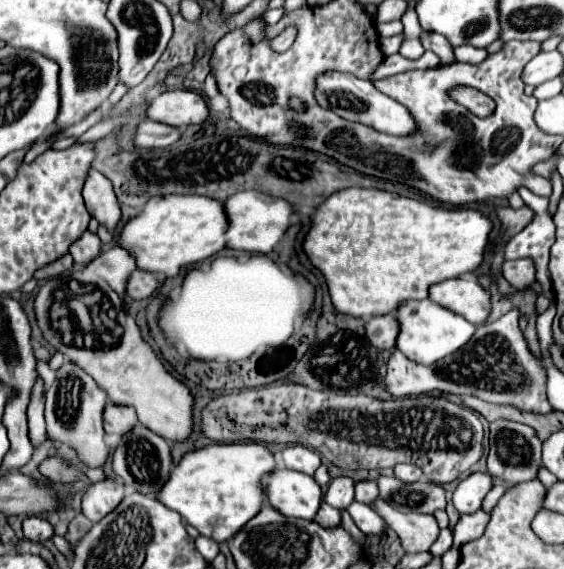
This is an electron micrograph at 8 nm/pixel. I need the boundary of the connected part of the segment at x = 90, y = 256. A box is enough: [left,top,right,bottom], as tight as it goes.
[69,231,101,265]

